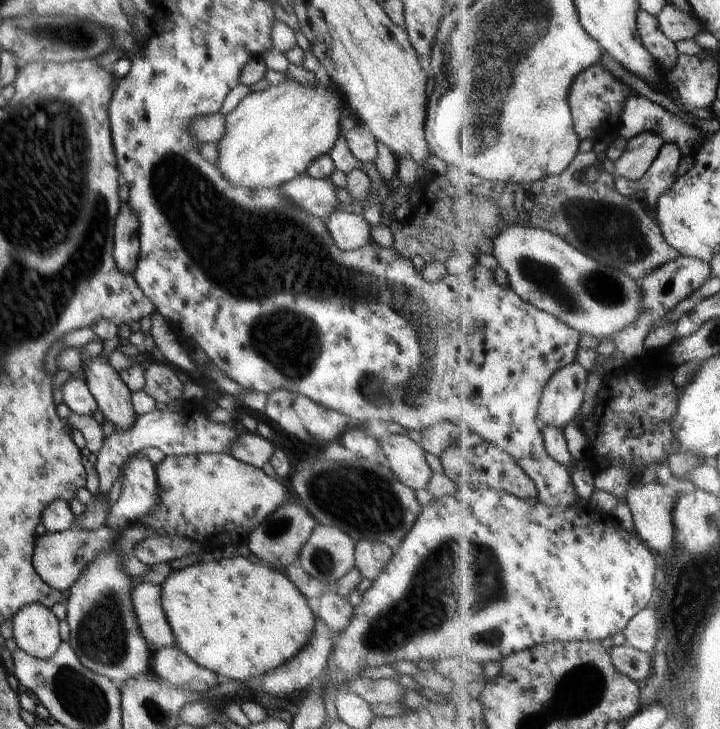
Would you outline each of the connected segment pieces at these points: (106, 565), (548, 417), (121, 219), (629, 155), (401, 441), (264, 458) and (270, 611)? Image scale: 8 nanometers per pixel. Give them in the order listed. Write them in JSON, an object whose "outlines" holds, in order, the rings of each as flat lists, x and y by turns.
{"outlines":[[[113,551,98,554,96,560,86,566,86,570,80,574,80,578,69,589,70,596,65,604,66,622,70,628,69,643,79,662,92,672,117,684,132,678,142,679,151,676,153,647,140,632,140,626,134,614,134,604,132,604,132,580,122,570,122,558]],[[578,361,554,374,552,380,548,382,548,386,544,389,544,396,542,396,540,403,539,420,543,427,552,425,565,429,577,420,584,406,589,378,589,370,586,370,586,367,579,364]],[[128,202,121,204,114,224,114,262,122,274,132,274,140,254,138,238,140,224,138,224,136,214,130,210]],[[642,133,629,140,626,154,615,162,617,177,628,178,633,181,642,180,652,163,656,162,666,144,664,137,653,133]],[[378,420,360,424,362,426,378,441,388,459,387,468,396,474,404,486,413,491,426,489,434,472,426,463,422,447,406,435,391,433,386,423]],[[244,432,236,439,236,442,228,449,228,454,236,460,255,466,262,470,263,466,270,460,277,448,258,432]],[[246,554,230,559,213,555,211,559,200,560,185,568,173,570,161,584,160,592,162,593,161,605,164,609,166,620,168,620,168,624,172,627,172,632,176,637,177,646,196,664,216,673,221,680,240,680,240,682,244,682,254,676,261,678,263,675,268,675,279,666,286,664,288,660,294,658,296,653,300,652,302,648,308,644,308,640,310,640,310,636,312,636,312,630,314,630,314,624,316,624,316,617,308,607,306,597,290,582,290,578,282,571,272,570,272,568,268,568,268,566,264,566,264,564,252,563]]]}

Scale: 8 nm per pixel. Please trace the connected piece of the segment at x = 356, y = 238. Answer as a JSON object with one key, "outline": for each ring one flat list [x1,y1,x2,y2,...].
{"outline":[[346,212,332,213,329,218,326,218,325,225,340,250,358,250,372,242,369,224,362,215]]}

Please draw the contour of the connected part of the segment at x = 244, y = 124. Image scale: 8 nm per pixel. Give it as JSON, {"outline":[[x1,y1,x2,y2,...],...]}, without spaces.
{"outline":[[286,80,278,86,270,85,265,89,252,91,238,106,226,114,224,136,216,142,218,156,214,166,224,172,224,176,244,188,276,188,307,172,308,165,319,156,328,155,338,136,342,134,340,110,344,98,338,91,326,90,317,84,302,86,298,82]]}

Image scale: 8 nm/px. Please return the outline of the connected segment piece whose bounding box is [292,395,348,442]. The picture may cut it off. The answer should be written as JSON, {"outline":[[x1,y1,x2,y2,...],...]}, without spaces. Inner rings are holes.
{"outline":[[295,395,292,408,298,414,302,426,320,442,336,440,348,426,345,414,333,411,320,404,316,404,304,395]]}

